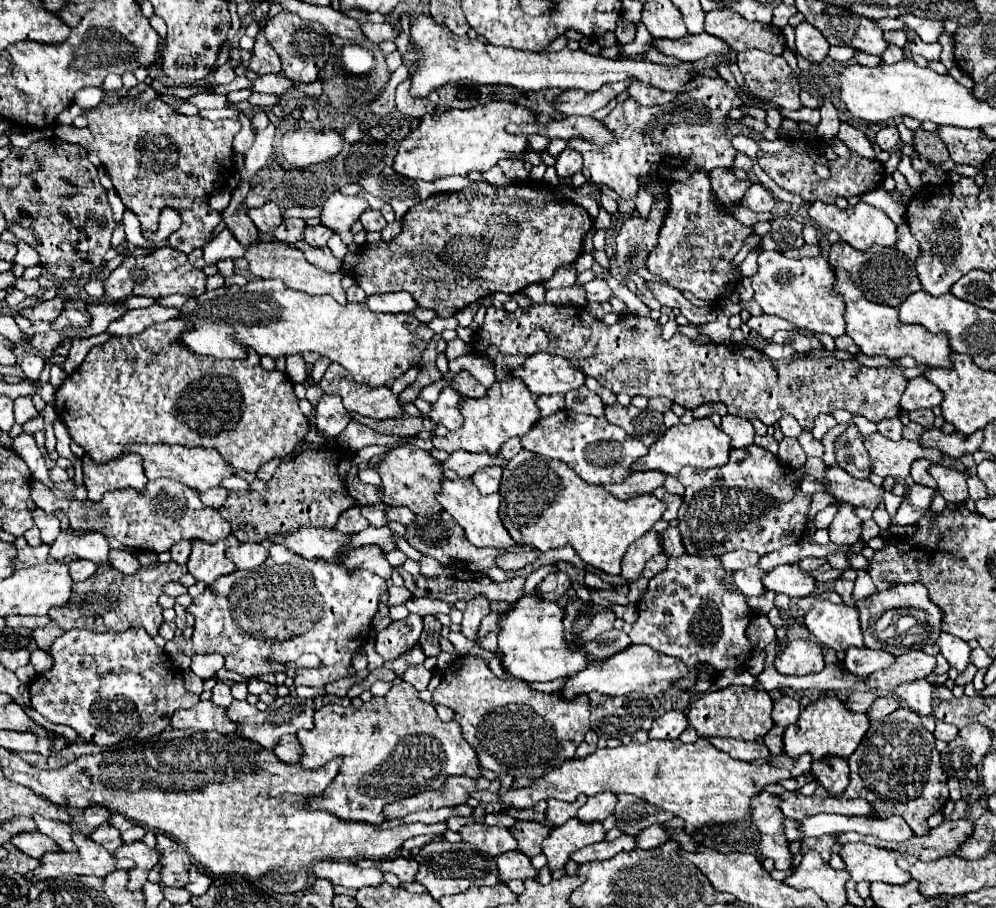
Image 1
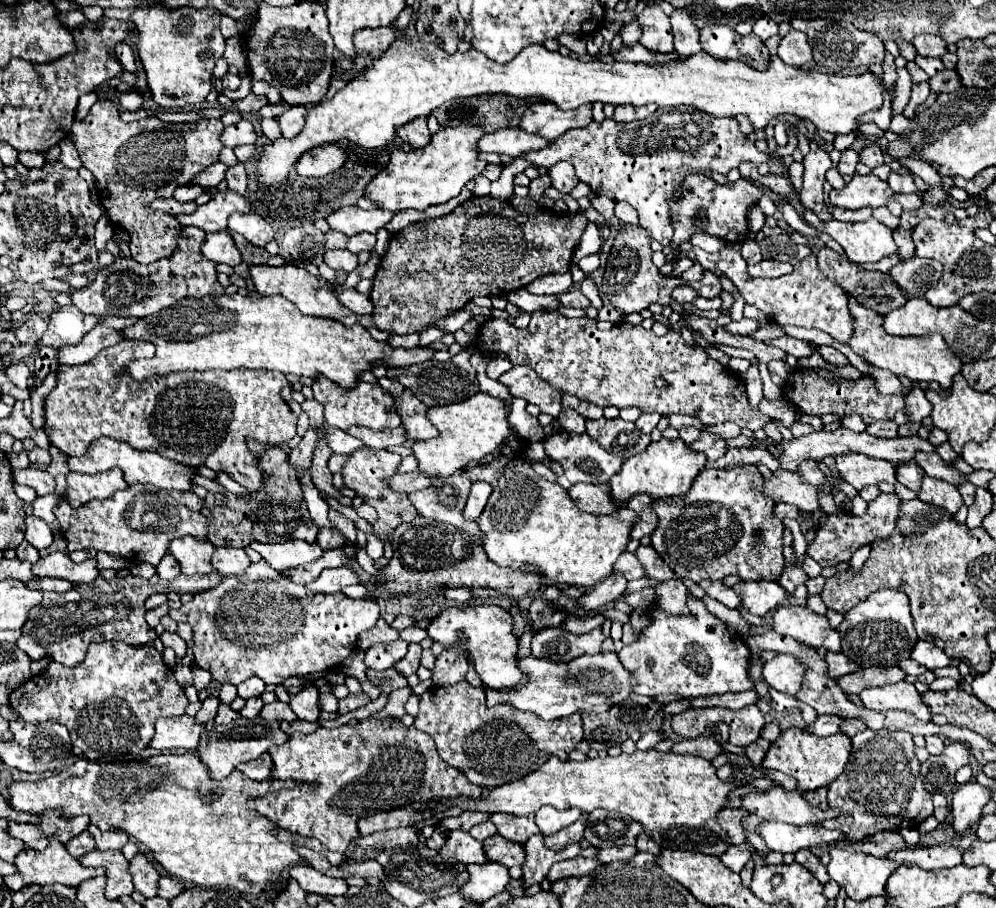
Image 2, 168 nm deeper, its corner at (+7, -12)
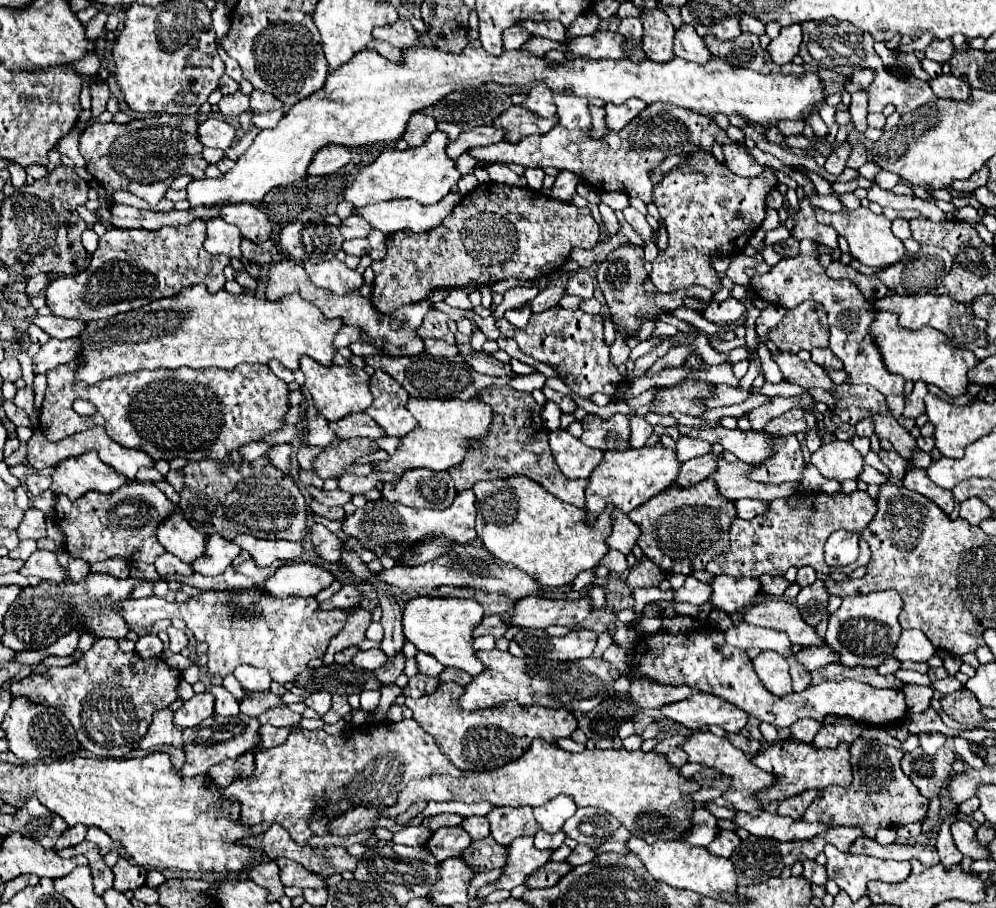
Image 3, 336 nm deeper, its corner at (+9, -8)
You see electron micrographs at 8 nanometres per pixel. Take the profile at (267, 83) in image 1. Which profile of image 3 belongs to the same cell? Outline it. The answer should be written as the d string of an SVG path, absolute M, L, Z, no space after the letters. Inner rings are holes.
M241 91L237 93L231 93L231 95L225 95L221 101L219 101L219 111L227 117L233 117L233 115L241 115L243 111L249 109L249 95L243 95Z

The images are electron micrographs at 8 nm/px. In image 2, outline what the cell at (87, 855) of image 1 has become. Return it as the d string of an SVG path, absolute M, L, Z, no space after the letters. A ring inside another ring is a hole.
M49 839L49 845L47 849L43 851L35 851L35 849L23 849L17 859L15 859L15 867L17 867L17 873L13 875L7 875L3 877L5 885L11 889L11 891L19 891L23 889L25 885L31 885L31 883L37 883L37 885L49 885L49 883L61 883L61 885L67 885L67 887L77 887L81 881L85 879L91 879L95 875L105 875L105 869L103 867L83 867L77 859L73 859L67 849L57 841L57 839Z

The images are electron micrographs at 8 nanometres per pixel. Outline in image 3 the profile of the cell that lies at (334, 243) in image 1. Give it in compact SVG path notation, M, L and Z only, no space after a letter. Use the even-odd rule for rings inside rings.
M331 259L321 263L305 261L303 265L311 283L323 289L331 289L333 295L347 295L353 291L361 291L363 275L355 269L349 269L343 261Z

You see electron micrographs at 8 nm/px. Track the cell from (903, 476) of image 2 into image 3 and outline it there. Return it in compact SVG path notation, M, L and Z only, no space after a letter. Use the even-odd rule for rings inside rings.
M881 449L879 457L889 467L889 471L893 473L893 477L897 477L897 479L905 477L905 473L907 473L907 461L895 449L891 449L891 451L883 451Z

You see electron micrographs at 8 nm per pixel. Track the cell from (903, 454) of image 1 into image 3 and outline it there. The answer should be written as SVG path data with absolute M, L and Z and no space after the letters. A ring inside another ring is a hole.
M851 441L821 445L811 455L811 463L821 471L821 475L837 481L857 479L857 475L863 471L863 455L851 445Z

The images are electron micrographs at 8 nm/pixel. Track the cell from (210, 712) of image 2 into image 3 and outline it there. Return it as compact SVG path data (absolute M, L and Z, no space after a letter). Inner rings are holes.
M199 693L193 695L189 701L183 703L179 711L175 711L175 725L179 727L195 727L203 719L207 719L213 713L215 699L211 693Z

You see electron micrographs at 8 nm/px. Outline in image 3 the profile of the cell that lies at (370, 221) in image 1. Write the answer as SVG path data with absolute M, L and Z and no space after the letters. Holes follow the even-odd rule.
M349 239L349 241L343 241L343 251L349 253L349 255L363 257L371 251L371 247L369 247L367 239Z

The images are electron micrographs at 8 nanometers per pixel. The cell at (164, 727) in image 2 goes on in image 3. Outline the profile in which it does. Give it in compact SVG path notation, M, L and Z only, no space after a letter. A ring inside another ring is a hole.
M171 709L155 711L153 723L151 723L147 735L141 739L141 749L153 749L157 745L183 747L183 727L173 723Z

